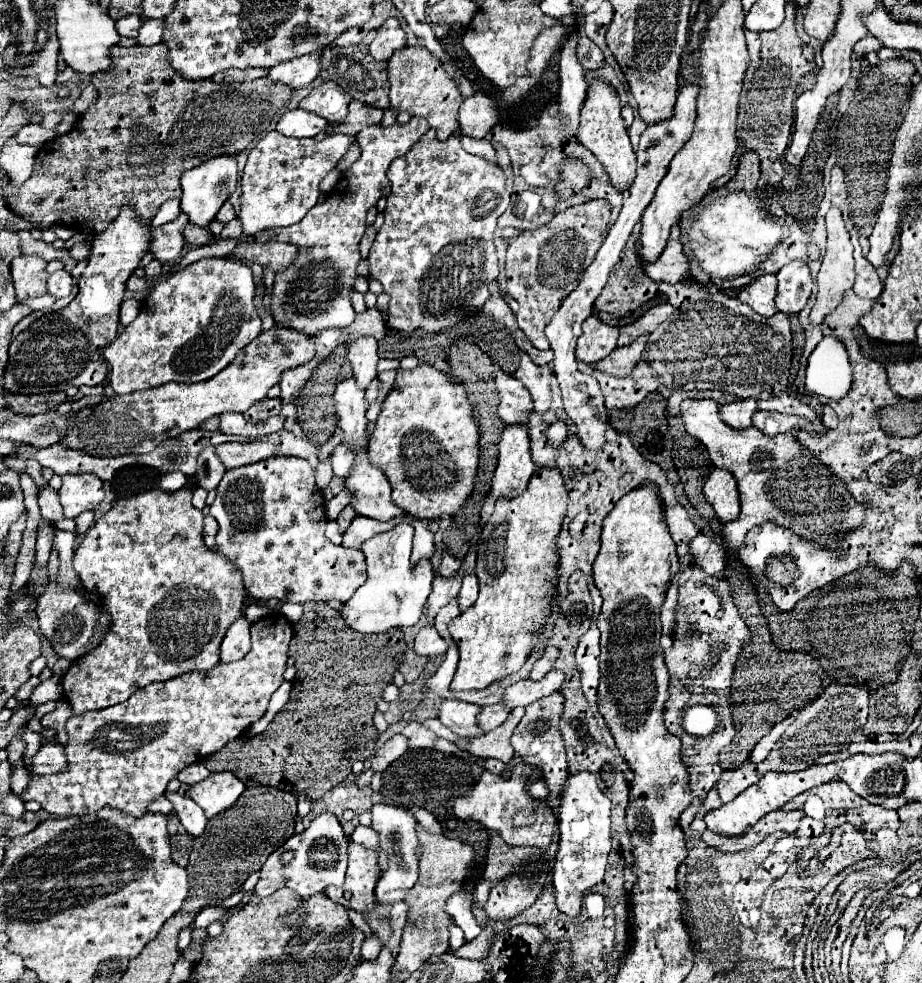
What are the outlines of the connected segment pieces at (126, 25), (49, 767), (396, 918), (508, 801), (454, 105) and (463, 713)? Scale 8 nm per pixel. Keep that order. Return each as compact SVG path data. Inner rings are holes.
M131 14L131 16L123 16L123 18L119 18L119 20L115 22L115 28L117 28L119 36L135 38L135 32L137 32L137 28L139 28L139 24L141 24L141 22L143 22L143 20L141 20L139 16Z
M41 744L31 758L29 770L33 774L55 774L67 766L67 758L61 744Z
M405 902L393 904L393 906L391 906L391 918L389 918L391 936L389 936L389 940L385 942L385 948L389 948L391 952L395 952L397 946L399 946L399 938L401 938L405 920L407 920L407 904L405 904Z
M483 772L479 782L465 796L453 800L453 812L459 820L473 820L489 830L497 830L511 846L547 848L547 844L551 844L551 824L555 824L555 816L551 816L551 808L547 808L547 804L529 798L525 794L525 786L523 776L501 778Z
M407 46L395 52L389 60L387 72L389 72L389 82L391 82L389 108L395 114L411 112L413 118L425 118L429 122L429 128L437 130L437 140L447 140L451 134L459 130L457 112L461 106L461 92L457 84L445 74L439 60L427 48Z
M441 700L437 704L437 718L451 728L457 736L479 736L479 728L477 728L477 716L479 706L469 704L469 702L461 702L461 700Z

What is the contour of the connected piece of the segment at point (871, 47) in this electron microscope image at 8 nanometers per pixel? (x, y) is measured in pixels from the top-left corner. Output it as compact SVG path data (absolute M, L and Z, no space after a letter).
M865 36L865 38L861 38L857 44L855 44L855 48L853 48L853 52L857 54L857 56L867 56L869 52L877 52L881 48L881 44L875 40L875 36Z

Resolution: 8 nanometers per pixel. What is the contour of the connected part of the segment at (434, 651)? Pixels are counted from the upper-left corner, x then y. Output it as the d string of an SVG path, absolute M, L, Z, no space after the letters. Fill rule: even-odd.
M423 626L415 636L415 652L427 658L443 656L447 652L447 642L437 634L433 626Z

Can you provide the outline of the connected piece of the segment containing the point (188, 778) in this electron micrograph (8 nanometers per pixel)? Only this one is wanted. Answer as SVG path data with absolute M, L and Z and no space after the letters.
M202 761L195 762L185 767L178 775L177 779L186 784L196 784L205 779L210 774Z

